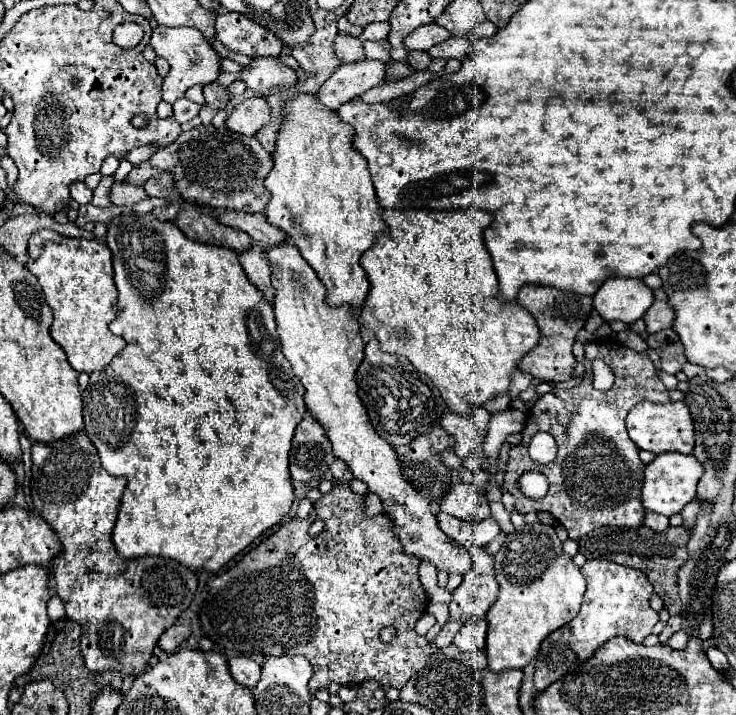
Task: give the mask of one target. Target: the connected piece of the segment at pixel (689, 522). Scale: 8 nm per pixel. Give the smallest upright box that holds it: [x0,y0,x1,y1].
[681,501,699,529]

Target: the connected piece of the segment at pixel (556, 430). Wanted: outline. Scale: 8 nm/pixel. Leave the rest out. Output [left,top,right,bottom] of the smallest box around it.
[505,343,669,539]

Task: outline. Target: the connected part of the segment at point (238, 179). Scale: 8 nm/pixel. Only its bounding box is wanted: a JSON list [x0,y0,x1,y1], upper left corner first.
[125,125,273,213]

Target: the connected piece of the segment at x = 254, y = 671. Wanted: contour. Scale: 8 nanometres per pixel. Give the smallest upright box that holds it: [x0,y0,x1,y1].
[229,657,261,689]

